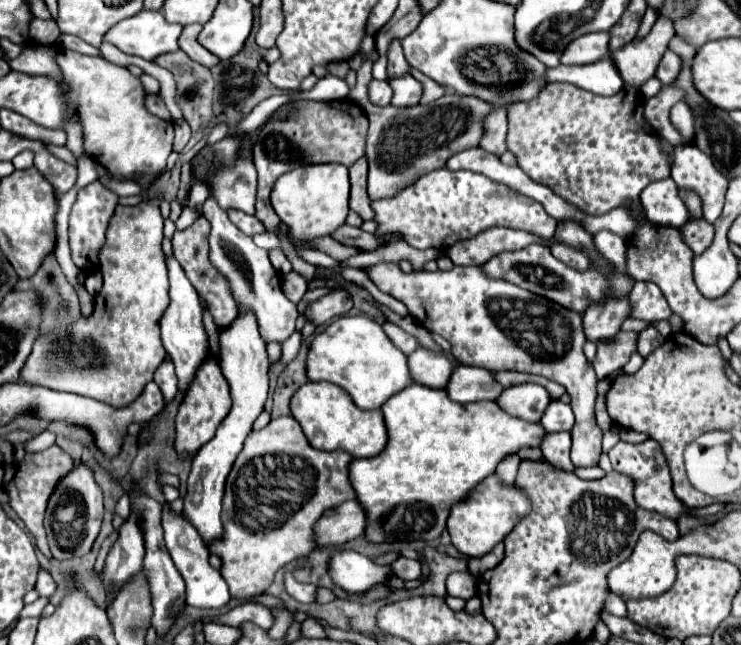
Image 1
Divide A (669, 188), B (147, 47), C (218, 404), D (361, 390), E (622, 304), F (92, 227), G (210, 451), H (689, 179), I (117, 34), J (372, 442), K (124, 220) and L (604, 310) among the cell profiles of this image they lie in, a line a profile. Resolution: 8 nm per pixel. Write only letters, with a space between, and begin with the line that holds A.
A
B I
C
D
E L
F
G
H
J
K

